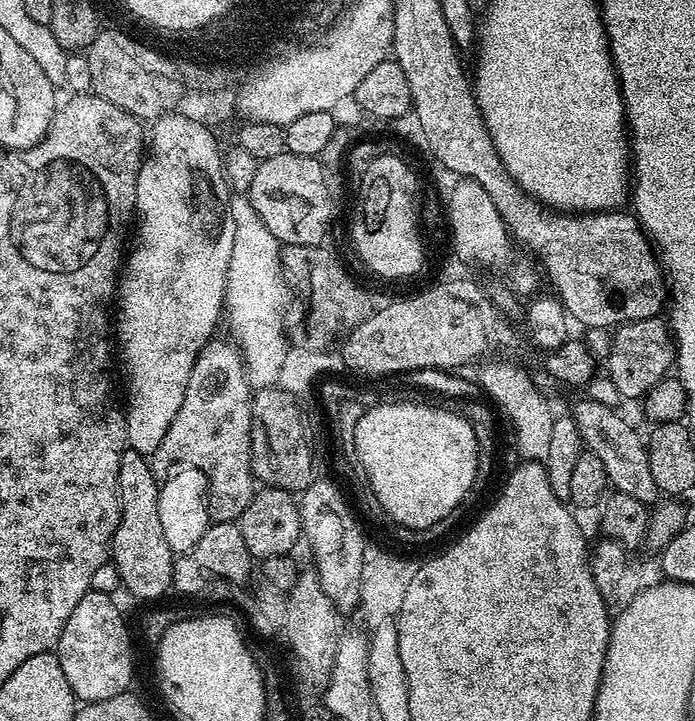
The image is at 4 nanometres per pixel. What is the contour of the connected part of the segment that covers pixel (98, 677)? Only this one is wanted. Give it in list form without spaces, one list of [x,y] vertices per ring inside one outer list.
[[[89,590],[74,606],[74,614],[70,614],[54,649],[62,662],[62,674],[66,674],[66,682],[70,682],[70,690],[80,702],[114,698],[133,687],[128,624],[119,606],[106,593],[96,591]]]

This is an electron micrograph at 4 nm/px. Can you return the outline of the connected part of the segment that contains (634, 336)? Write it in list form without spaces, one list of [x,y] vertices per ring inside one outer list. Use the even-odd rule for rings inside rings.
[[[663,319],[635,320],[619,325],[606,348],[608,370],[606,376],[613,380],[625,401],[639,401],[659,380],[673,371],[676,363],[676,346],[669,325]]]

